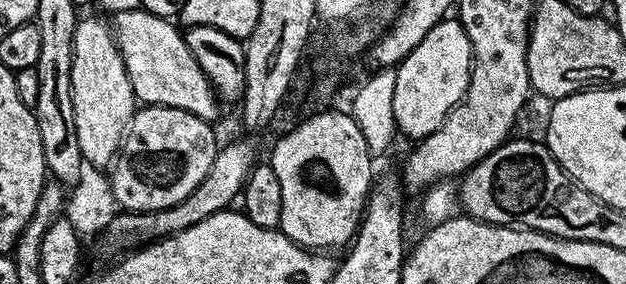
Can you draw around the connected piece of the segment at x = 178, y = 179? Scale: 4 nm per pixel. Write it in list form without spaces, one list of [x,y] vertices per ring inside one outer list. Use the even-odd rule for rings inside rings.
[[[143,105],[136,110],[135,116],[127,126],[118,155],[109,171],[113,197],[118,206],[127,213],[140,211],[164,211],[166,207],[185,201],[205,181],[205,173],[213,165],[217,150],[215,131],[208,120],[195,116],[185,109],[166,106]]]

